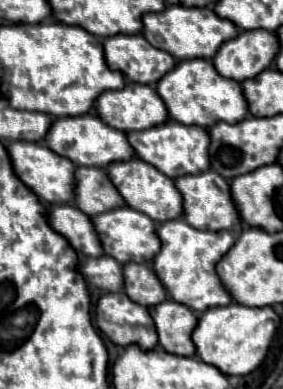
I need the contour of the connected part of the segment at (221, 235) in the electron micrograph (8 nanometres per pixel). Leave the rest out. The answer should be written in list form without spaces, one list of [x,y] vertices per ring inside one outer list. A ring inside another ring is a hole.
[[[184,219],[164,221],[156,227],[156,235],[162,241],[162,249],[152,261],[152,269],[168,291],[170,299],[186,305],[188,309],[202,313],[208,307],[228,305],[232,301],[230,293],[222,287],[216,275],[218,259],[234,245],[234,237],[228,231],[198,231],[190,227]]]

